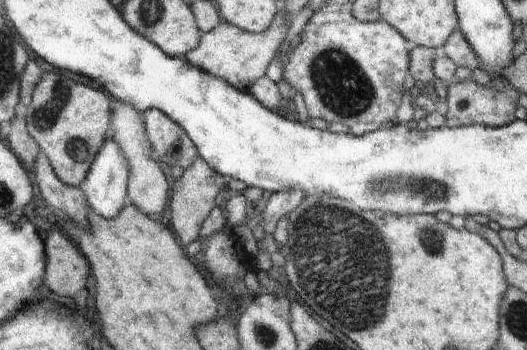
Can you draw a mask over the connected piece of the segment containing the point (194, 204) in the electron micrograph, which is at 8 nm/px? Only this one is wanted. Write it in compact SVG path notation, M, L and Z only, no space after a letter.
M201 157L195 159L193 165L186 167L181 177L175 180L170 204L170 225L173 231L175 231L175 235L179 236L179 241L183 245L189 245L191 241L195 241L199 237L201 225L203 225L205 217L209 215L209 211L213 209L215 197L217 197L217 193L219 193L221 187L227 189L227 179L225 177L221 179L221 174L213 171Z

